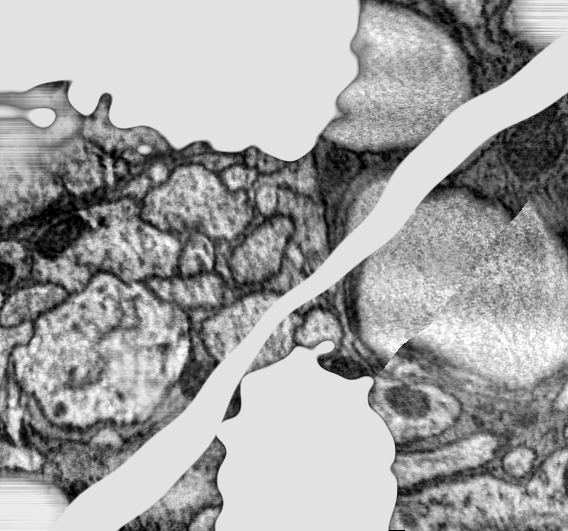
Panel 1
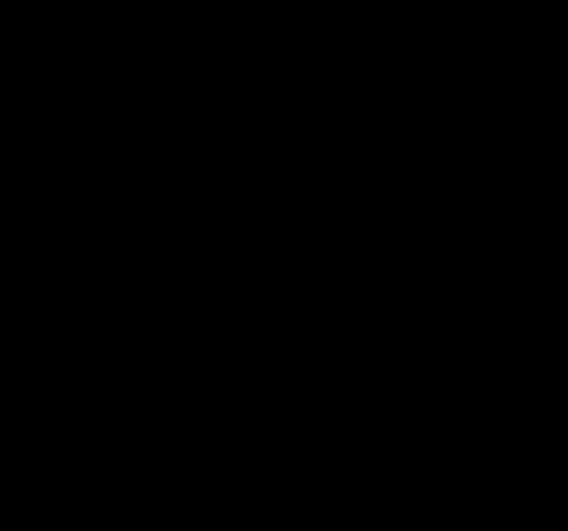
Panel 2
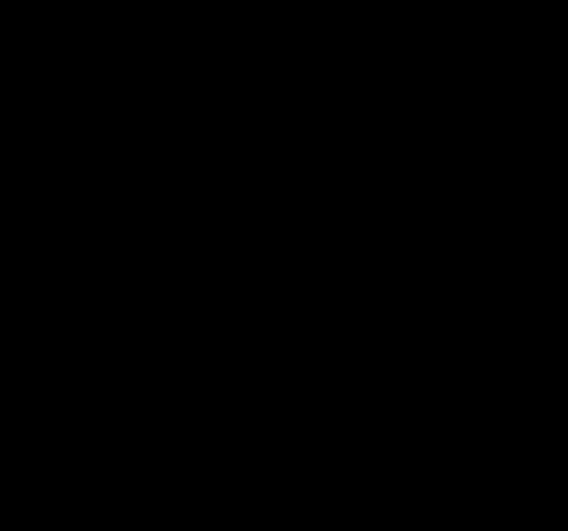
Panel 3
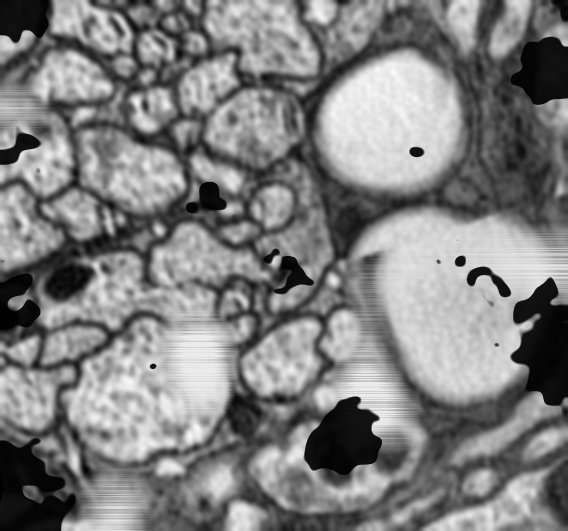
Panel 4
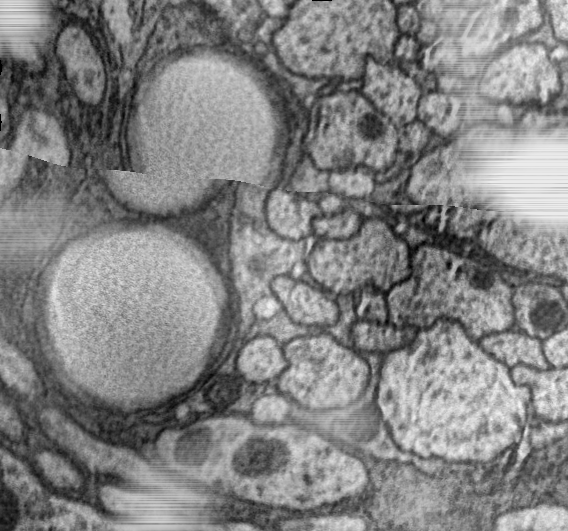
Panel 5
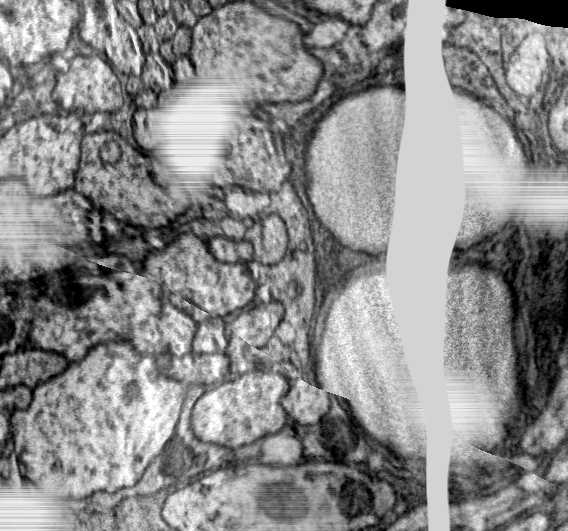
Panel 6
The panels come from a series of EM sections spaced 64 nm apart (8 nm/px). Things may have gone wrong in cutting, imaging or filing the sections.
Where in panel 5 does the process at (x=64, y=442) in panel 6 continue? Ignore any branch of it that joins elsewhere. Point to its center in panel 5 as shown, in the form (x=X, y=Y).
(x=442, y=395)

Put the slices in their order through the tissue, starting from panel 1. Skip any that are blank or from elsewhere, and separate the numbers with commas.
1, 4, 6, 5

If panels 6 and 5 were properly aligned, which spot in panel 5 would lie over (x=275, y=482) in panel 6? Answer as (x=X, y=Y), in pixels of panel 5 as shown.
(x=264, y=440)

